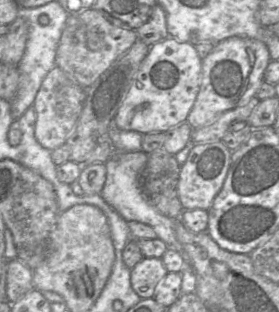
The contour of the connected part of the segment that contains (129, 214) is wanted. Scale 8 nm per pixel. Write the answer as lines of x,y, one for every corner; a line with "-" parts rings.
112,123
107,135
115,150
111,158
105,163
106,181
100,195
127,222
137,221
151,226
157,234
157,238
164,241
168,248
183,254
182,246
175,233
175,221
177,219
161,214
148,201
142,190
142,174
148,159
148,154
141,150
143,134
137,131
120,130
115,123

